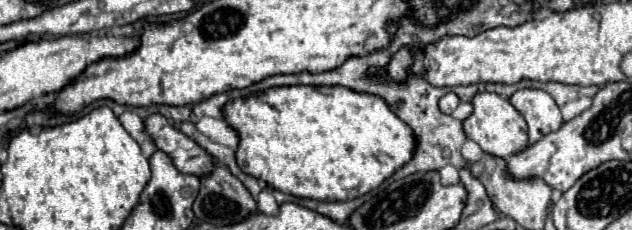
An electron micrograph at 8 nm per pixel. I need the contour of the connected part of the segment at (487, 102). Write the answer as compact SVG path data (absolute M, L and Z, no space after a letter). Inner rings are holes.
M482 92L476 94L474 100L474 112L468 120L464 120L464 132L470 140L474 140L486 154L498 156L498 158L508 158L512 154L522 152L528 146L528 132L526 132L526 120L522 118L522 114L510 104L510 100L498 96L498 94L490 94L490 92Z

